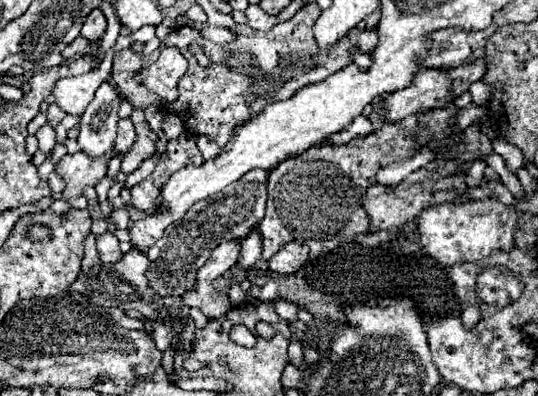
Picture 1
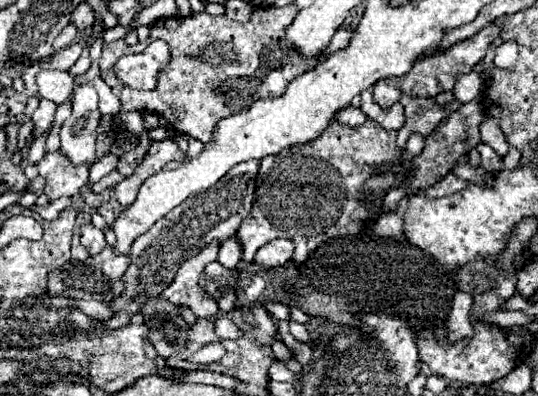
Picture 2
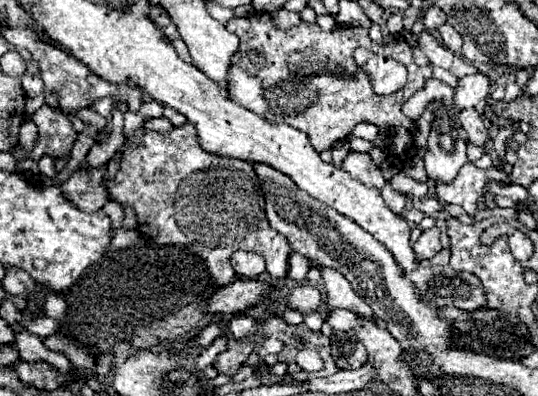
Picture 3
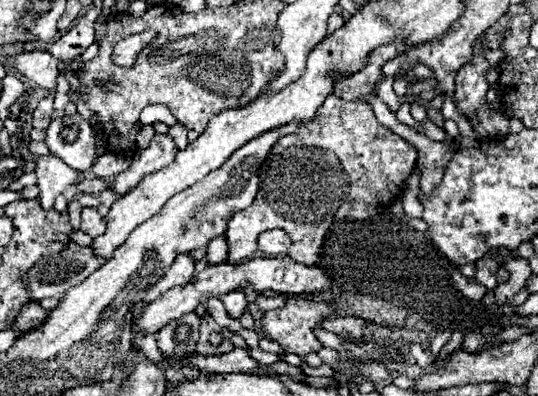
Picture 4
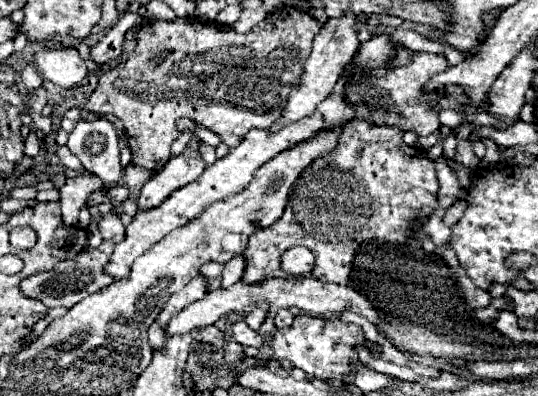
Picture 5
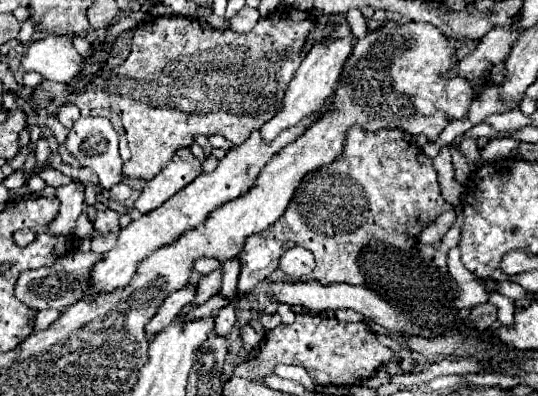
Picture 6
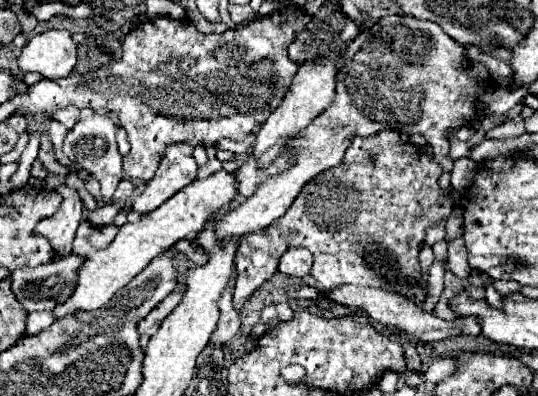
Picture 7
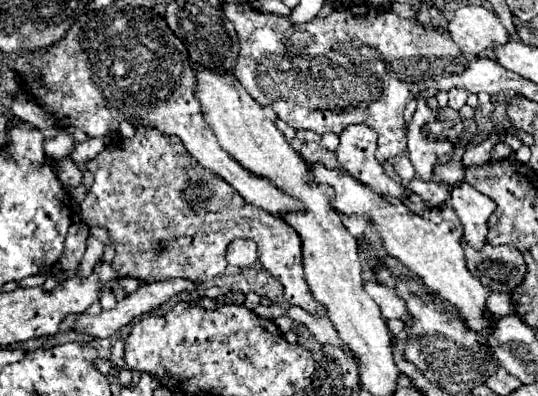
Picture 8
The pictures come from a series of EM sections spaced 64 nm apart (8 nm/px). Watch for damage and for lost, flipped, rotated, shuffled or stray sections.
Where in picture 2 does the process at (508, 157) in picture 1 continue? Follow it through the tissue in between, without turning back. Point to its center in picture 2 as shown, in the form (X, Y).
(491, 134)

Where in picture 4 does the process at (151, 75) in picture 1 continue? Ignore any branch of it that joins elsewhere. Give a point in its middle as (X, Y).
(125, 54)

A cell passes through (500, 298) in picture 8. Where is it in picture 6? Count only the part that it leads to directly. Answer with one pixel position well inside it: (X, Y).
(44, 319)

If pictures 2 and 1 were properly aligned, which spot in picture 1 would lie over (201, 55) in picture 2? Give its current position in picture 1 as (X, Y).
(216, 60)

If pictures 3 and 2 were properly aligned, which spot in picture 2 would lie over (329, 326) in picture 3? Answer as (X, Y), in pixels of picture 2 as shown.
(192, 317)

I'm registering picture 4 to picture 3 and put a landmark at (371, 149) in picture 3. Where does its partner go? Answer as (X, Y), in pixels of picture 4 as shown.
(148, 131)

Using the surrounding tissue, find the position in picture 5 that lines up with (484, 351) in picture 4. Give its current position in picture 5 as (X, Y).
(501, 379)

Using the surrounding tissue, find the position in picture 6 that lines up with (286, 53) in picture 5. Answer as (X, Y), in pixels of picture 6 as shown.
(286, 53)

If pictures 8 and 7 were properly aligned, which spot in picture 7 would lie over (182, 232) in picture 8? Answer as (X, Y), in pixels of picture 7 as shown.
(351, 240)

